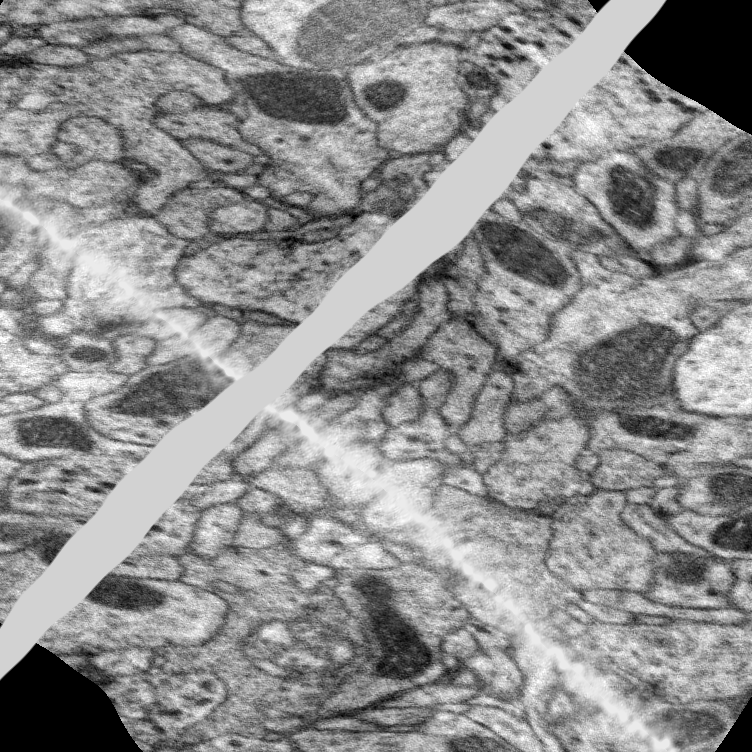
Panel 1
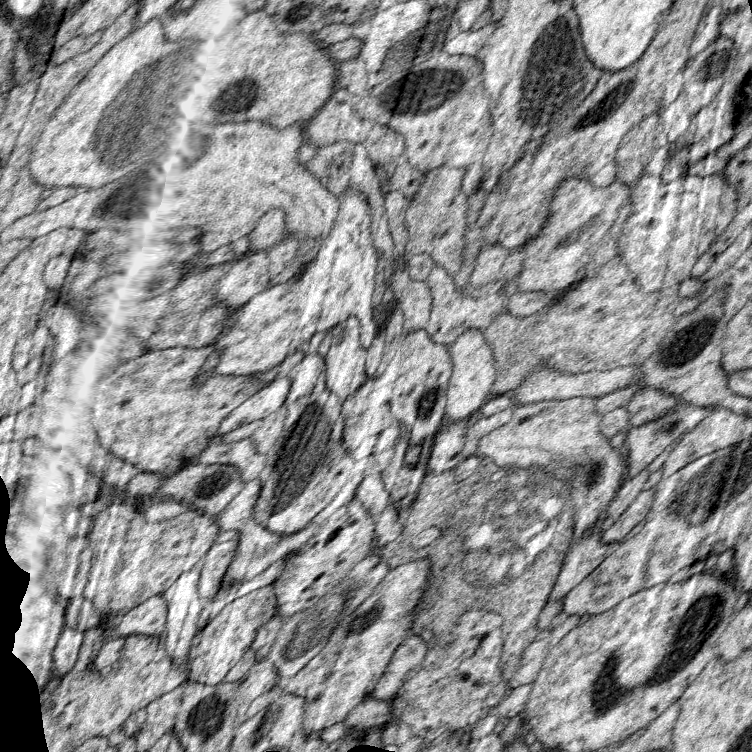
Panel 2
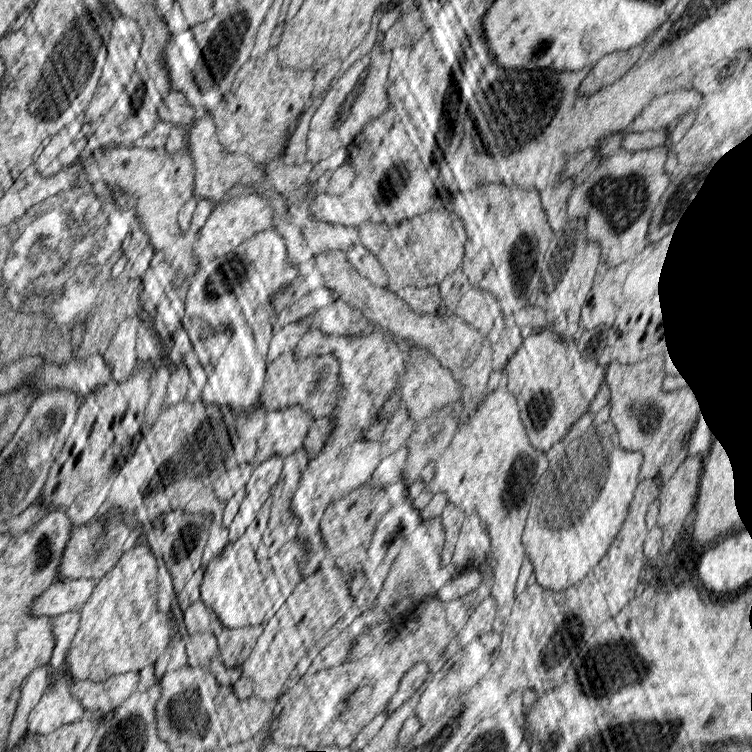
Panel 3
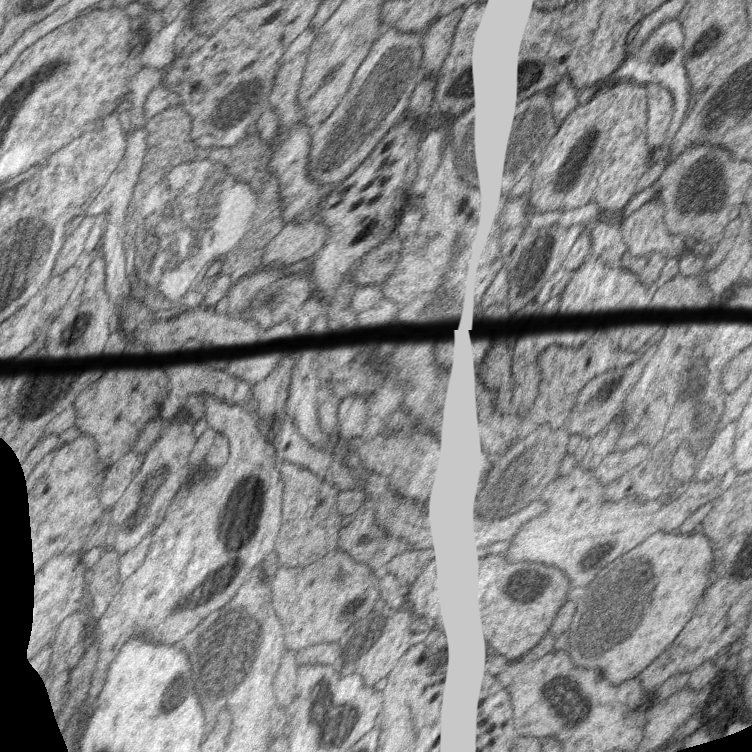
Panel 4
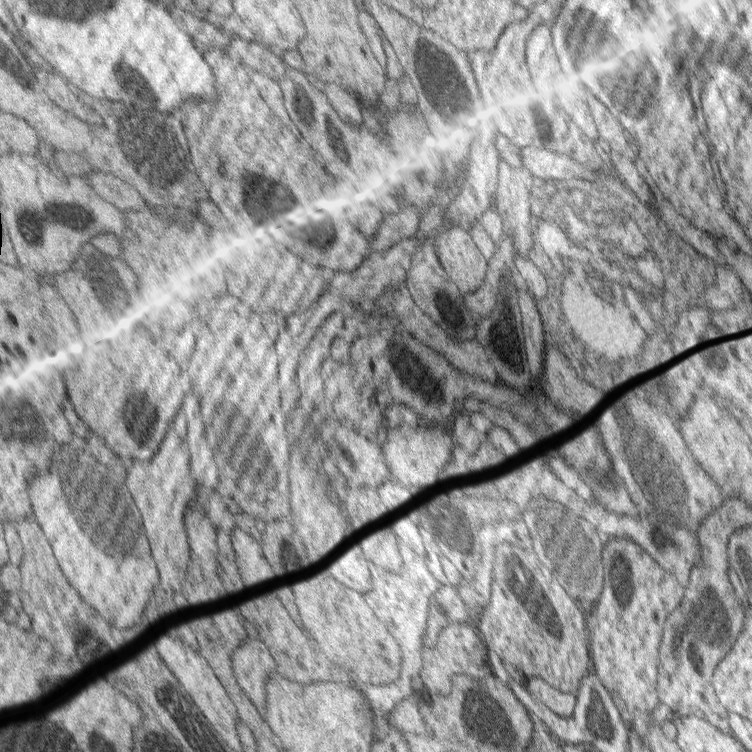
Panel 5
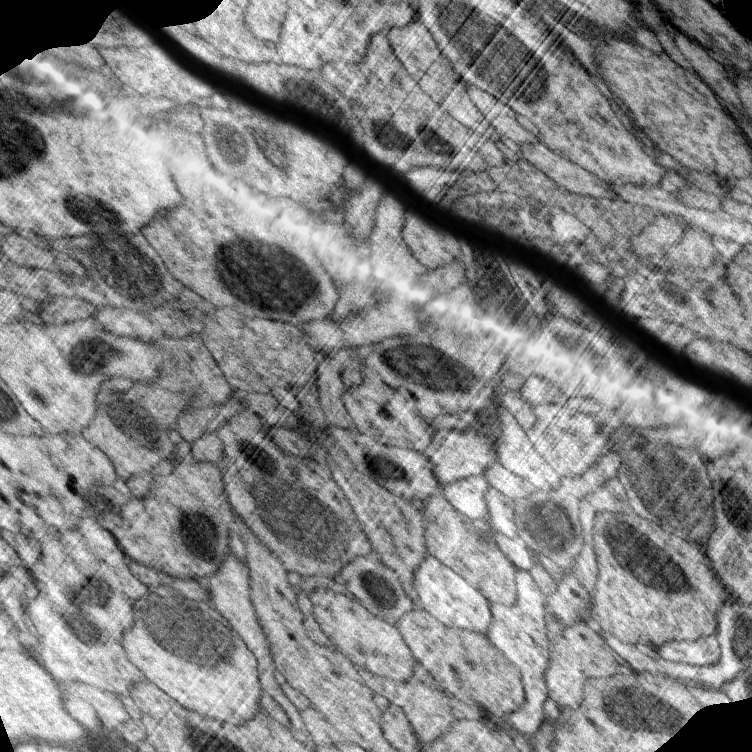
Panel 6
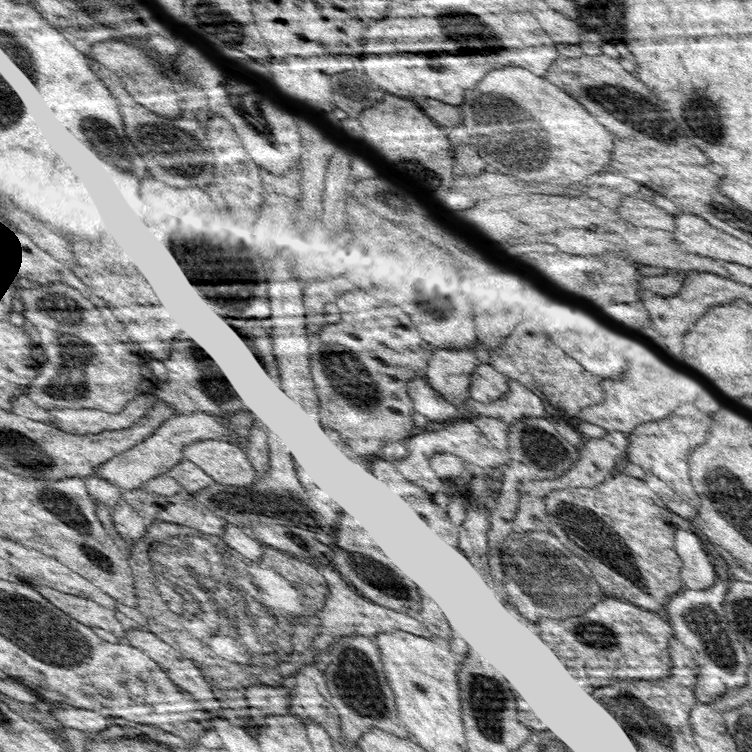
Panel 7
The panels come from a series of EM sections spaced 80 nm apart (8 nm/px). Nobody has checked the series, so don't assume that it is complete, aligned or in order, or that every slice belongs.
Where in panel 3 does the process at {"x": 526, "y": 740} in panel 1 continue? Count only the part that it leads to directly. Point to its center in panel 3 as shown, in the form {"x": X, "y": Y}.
{"x": 124, "y": 40}

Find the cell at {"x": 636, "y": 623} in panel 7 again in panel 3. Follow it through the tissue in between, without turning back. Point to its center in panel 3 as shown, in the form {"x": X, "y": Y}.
{"x": 11, "y": 644}

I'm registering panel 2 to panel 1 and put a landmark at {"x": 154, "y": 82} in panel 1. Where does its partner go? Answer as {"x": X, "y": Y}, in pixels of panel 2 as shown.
{"x": 26, "y": 284}

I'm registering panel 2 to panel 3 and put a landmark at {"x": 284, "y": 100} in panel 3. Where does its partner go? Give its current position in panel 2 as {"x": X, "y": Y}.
{"x": 611, "y": 290}

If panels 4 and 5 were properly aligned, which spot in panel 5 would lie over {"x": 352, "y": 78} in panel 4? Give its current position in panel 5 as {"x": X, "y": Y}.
{"x": 697, "y": 465}

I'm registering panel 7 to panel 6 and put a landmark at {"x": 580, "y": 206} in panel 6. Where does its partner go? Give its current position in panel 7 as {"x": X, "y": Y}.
{"x": 209, "y": 664}

